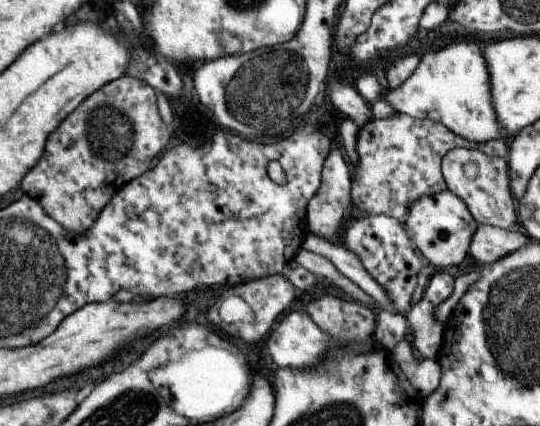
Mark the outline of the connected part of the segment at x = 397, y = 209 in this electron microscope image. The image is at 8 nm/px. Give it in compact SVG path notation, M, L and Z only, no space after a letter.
M402 113L382 119L371 117L357 130L354 154L358 160L357 166L354 166L354 180L351 180L351 204L364 212L364 218L384 214L404 224L408 206L416 198L434 196L447 190L439 164L444 154L456 147L474 147L489 157L506 159L508 156L508 141L488 140L472 144L430 118L416 120Z

